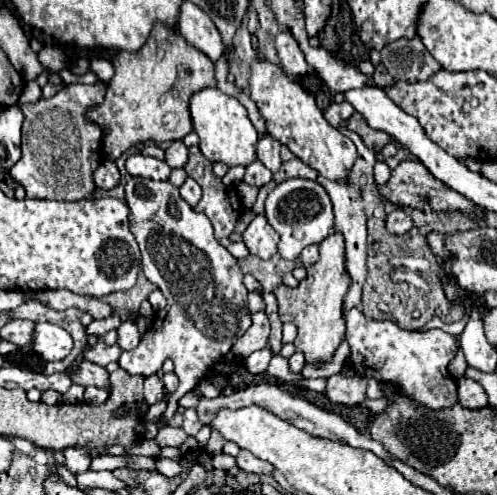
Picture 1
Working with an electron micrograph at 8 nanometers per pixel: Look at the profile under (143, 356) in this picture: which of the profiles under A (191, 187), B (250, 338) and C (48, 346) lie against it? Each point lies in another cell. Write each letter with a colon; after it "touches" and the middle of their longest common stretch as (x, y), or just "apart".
A: touches (184, 199)
B: touches (240, 337)
C: apart

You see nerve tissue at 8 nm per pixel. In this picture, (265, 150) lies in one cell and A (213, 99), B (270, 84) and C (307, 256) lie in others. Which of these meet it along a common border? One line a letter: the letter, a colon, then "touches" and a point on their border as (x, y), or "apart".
A: touches (255, 147)
B: touches (275, 139)
C: apart

